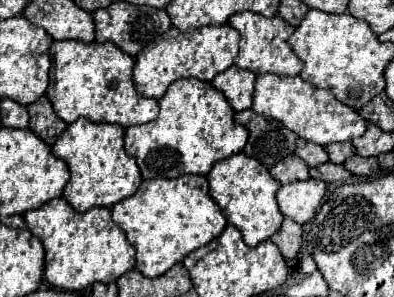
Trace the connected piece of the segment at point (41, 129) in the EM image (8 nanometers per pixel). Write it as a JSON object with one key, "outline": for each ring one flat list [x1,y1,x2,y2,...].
{"outline":[[42,96,36,102,32,102,28,106,28,112,30,112,30,130,50,146,68,126,64,120,56,116,48,96]]}

